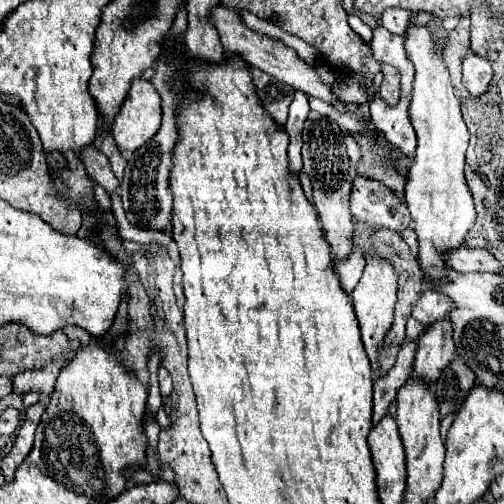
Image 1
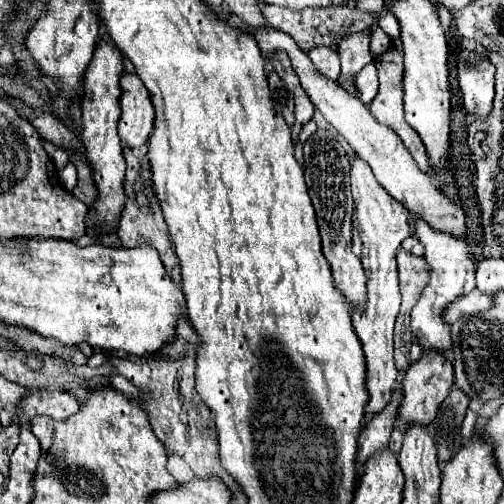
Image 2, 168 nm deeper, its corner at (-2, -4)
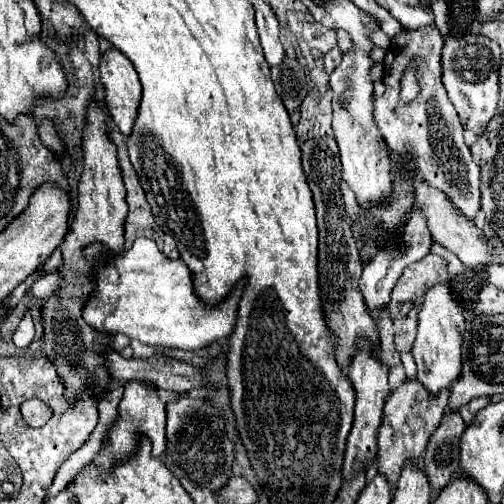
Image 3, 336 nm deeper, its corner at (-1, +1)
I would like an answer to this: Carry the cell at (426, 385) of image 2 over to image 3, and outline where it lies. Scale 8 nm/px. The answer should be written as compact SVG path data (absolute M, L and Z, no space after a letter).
M403 382L403 386L399 386L385 402L383 422L379 426L379 436L377 436L379 438L377 468L379 468L379 474L383 474L393 488L397 486L397 480L401 476L401 468L405 462L421 464L427 442L431 434L437 430L437 426L441 424L441 418L447 408L447 400L449 400L449 392L443 392L443 396L427 396L427 390L421 384Z

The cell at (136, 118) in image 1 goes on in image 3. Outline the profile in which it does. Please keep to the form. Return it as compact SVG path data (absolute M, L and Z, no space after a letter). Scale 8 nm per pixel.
M111 48L101 54L99 78L111 120L123 136L129 136L141 96L141 84L133 64L117 48Z

